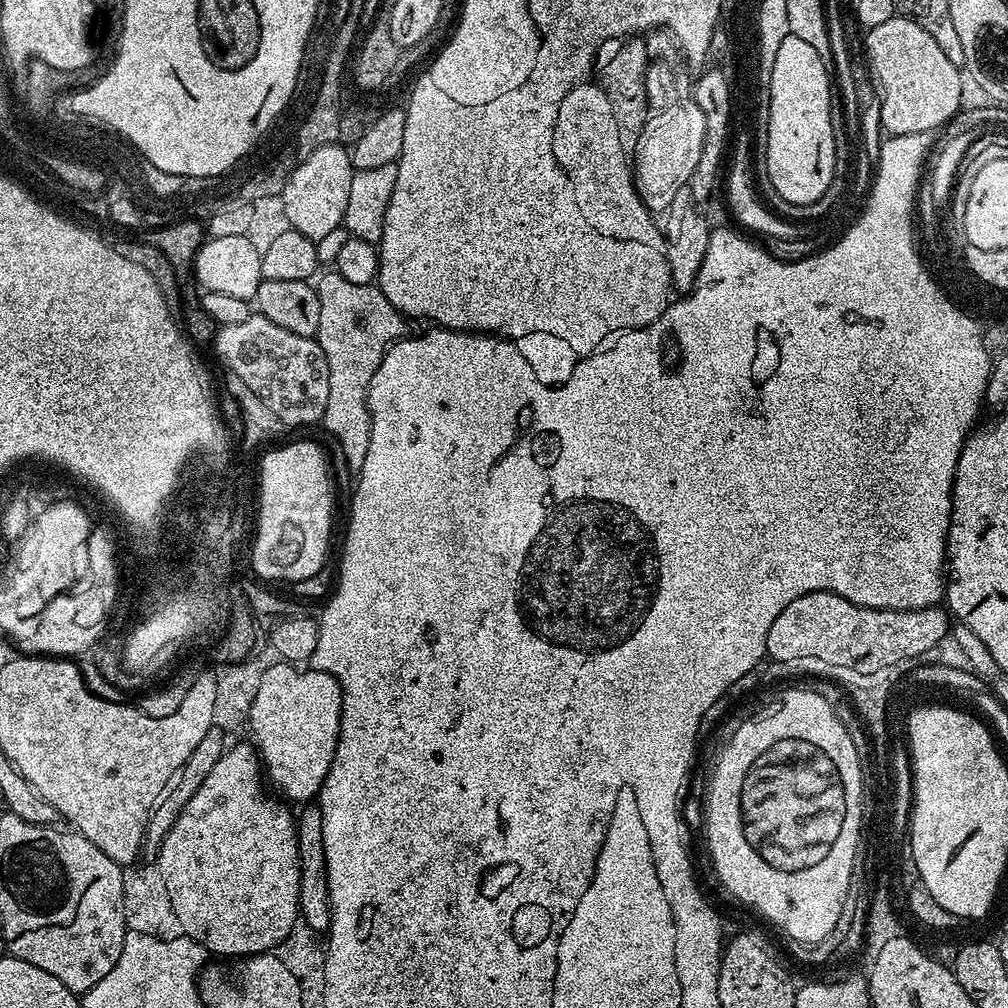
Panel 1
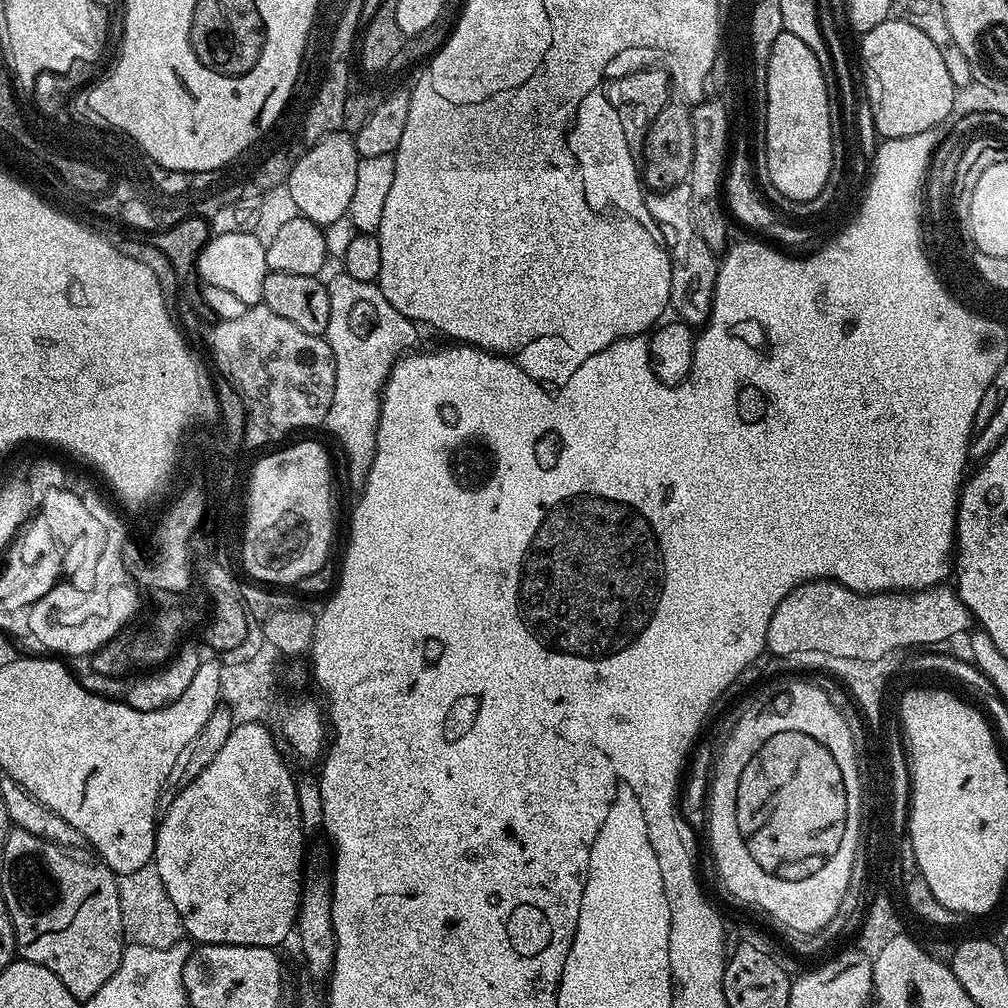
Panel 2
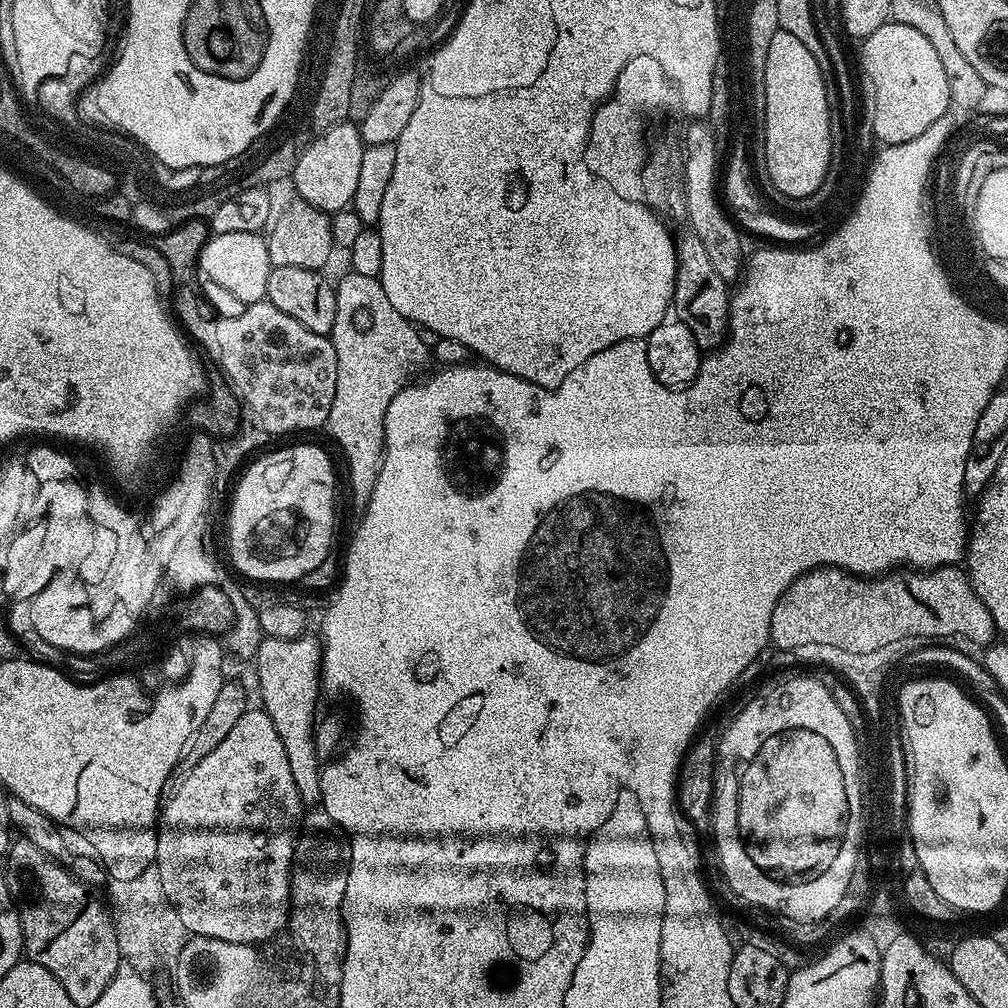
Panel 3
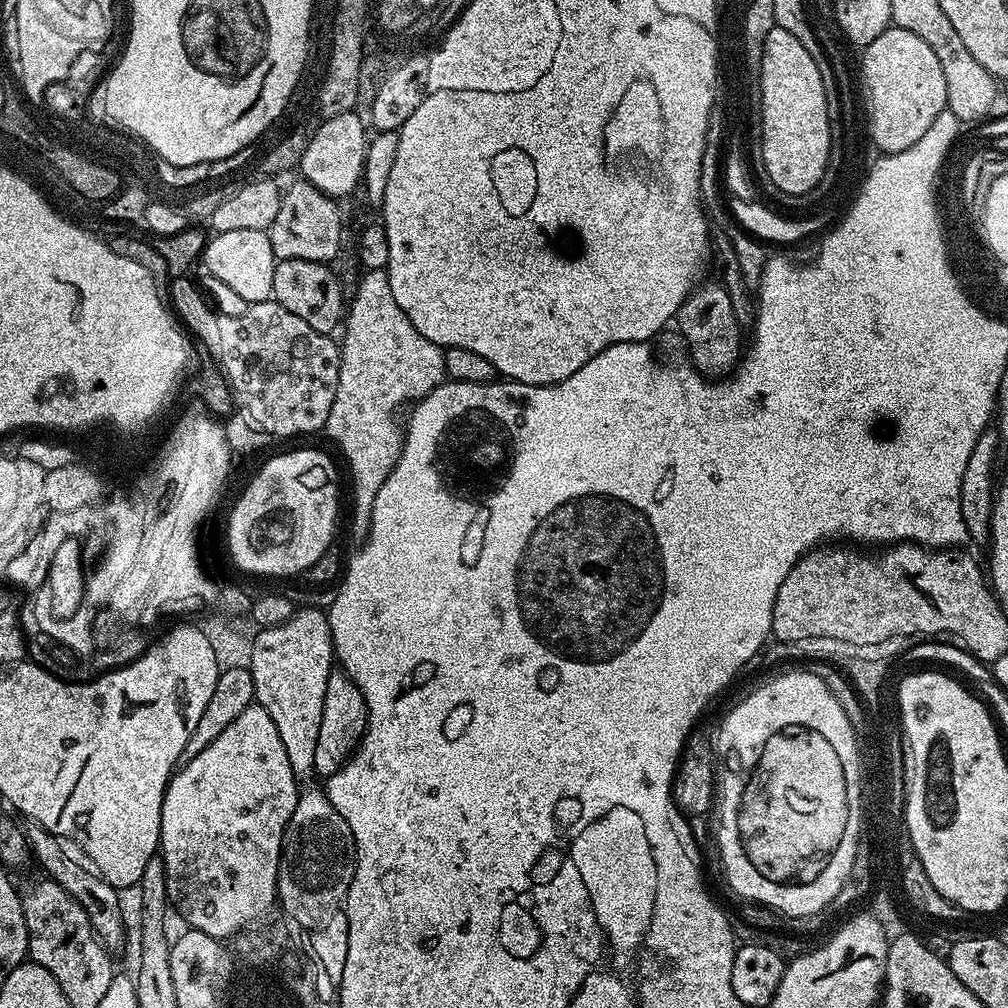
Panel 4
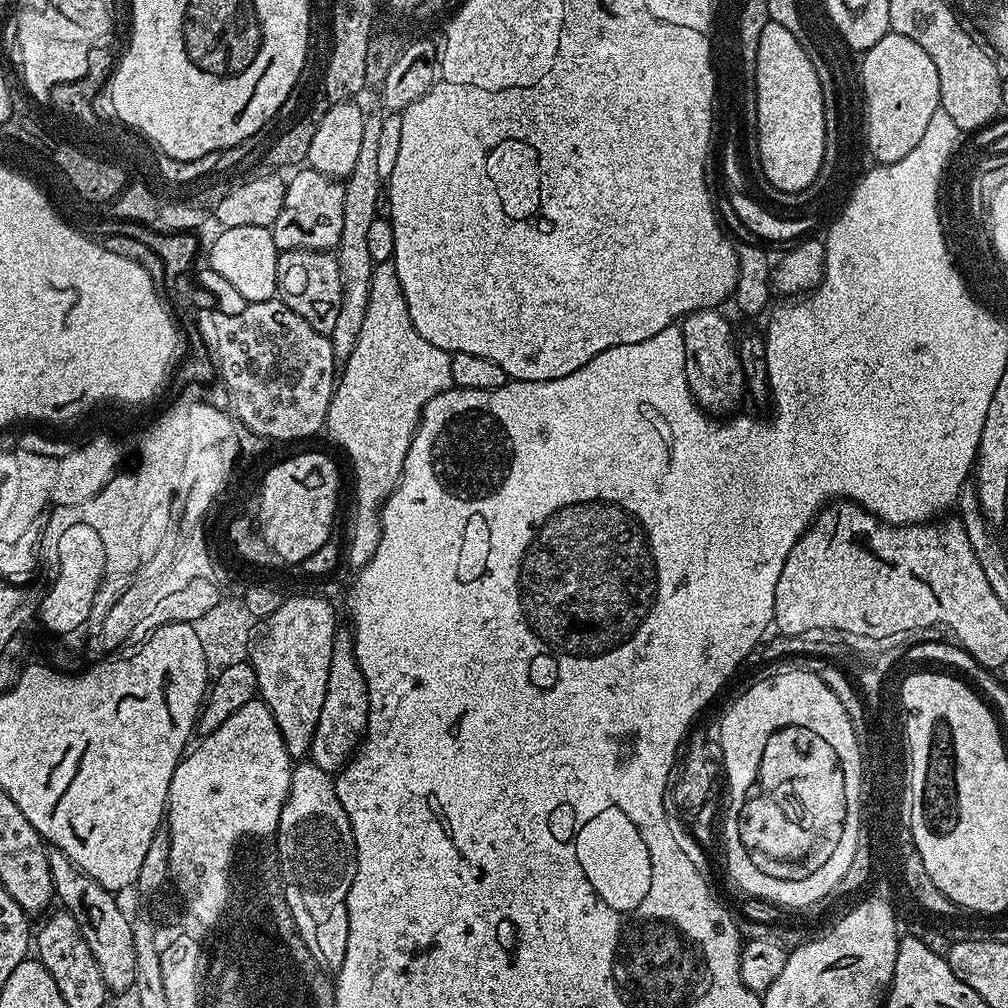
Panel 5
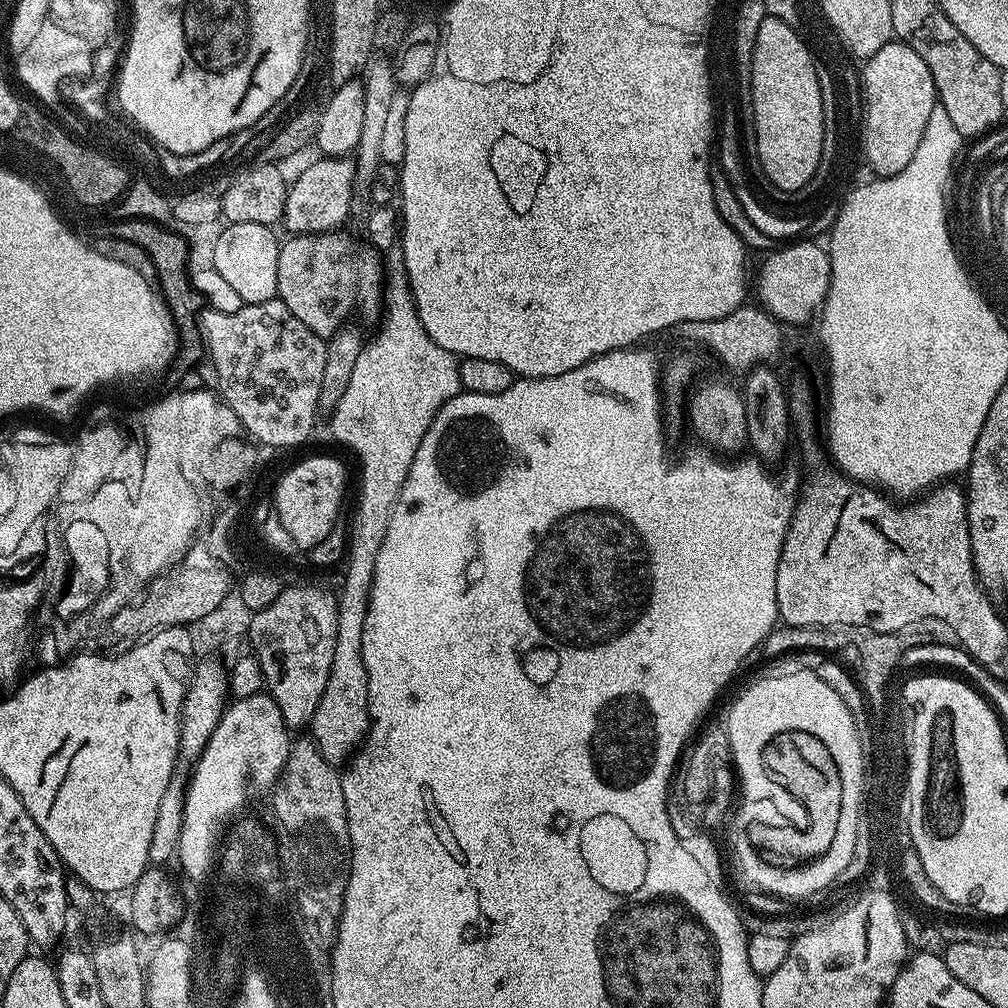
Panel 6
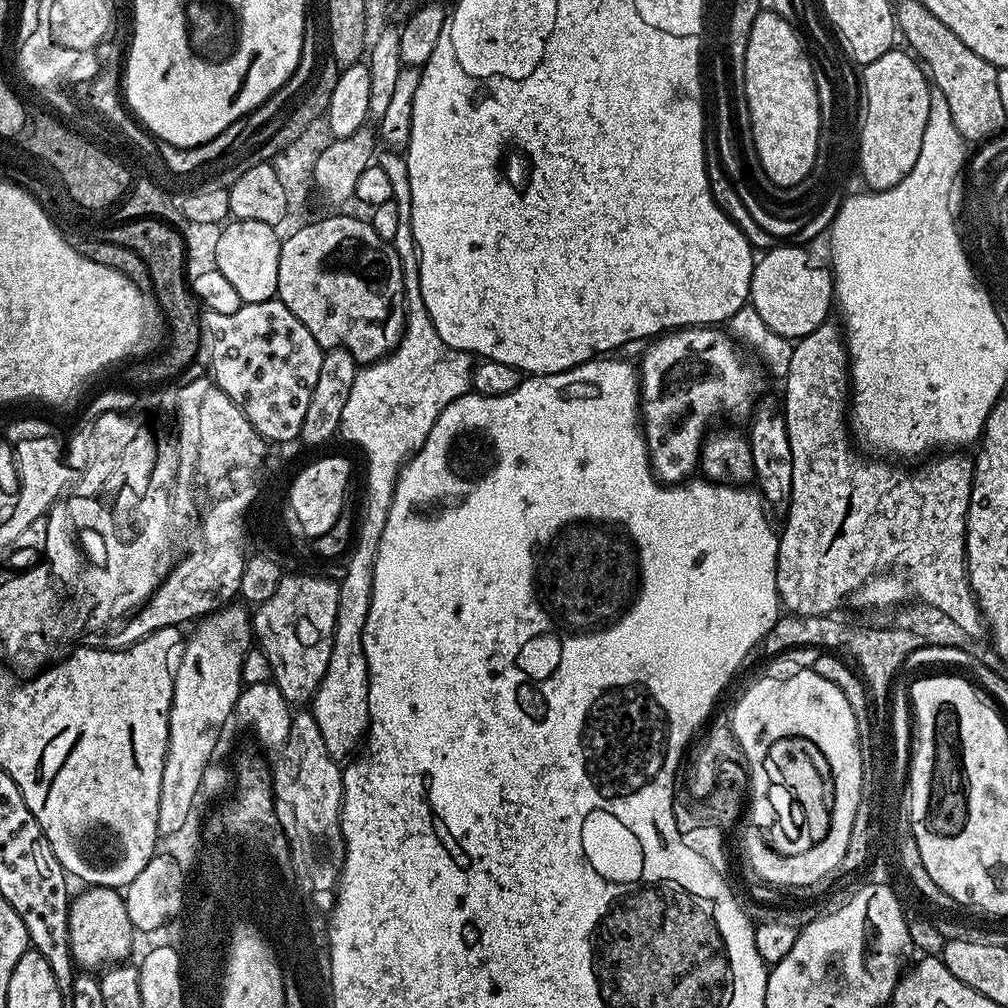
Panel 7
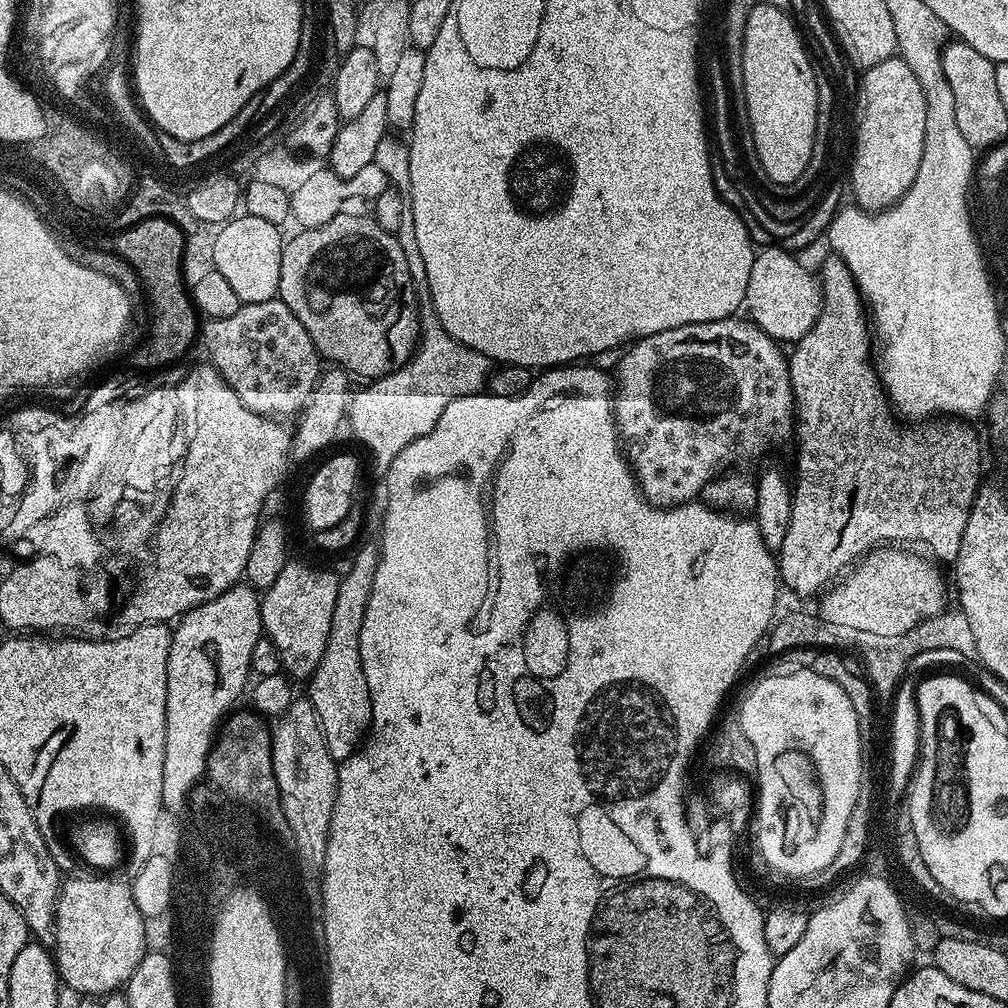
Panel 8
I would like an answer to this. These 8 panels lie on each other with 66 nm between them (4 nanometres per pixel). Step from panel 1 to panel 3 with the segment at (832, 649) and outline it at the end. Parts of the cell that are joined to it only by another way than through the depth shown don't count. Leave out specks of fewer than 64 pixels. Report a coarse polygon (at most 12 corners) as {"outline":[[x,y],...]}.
{"outline":[[960,566],[814,568],[774,606],[776,648],[875,654],[997,639]]}

